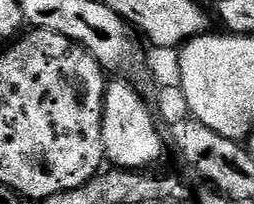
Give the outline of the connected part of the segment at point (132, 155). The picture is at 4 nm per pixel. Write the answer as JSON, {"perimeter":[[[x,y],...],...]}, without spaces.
{"perimeter":[[[125,78],[110,79],[105,89],[101,133],[106,161],[113,168],[149,170],[161,156],[161,132],[157,129],[154,109],[137,92],[140,92],[138,85]]]}

